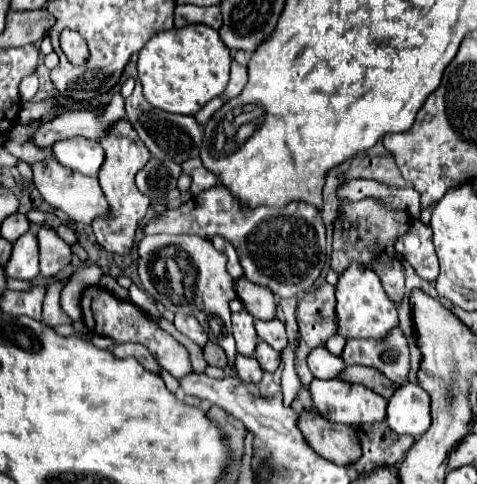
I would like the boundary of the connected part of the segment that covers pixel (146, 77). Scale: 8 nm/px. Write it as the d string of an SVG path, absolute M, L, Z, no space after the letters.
M186 25L182 29L160 31L142 47L138 57L138 79L142 83L144 97L152 107L158 107L168 113L196 115L210 99L218 97L226 89L230 61L232 61L230 49L222 43L218 31L210 29L208 25Z

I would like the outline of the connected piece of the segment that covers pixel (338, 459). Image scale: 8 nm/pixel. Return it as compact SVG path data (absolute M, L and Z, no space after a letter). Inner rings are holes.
M314 409L300 413L298 429L302 431L306 443L320 457L332 463L348 467L362 455L354 427L332 423L324 419L320 413L316 413Z

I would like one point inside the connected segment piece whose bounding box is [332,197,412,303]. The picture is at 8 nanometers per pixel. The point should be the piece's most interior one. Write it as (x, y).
(367, 234)

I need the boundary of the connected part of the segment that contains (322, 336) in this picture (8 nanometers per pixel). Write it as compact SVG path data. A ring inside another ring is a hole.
M324 283L316 291L306 293L296 307L296 321L300 331L300 343L296 347L296 373L300 375L302 383L312 381L312 373L308 371L306 357L308 353L318 347L326 345L328 337L336 335L336 299L334 299L334 285Z

